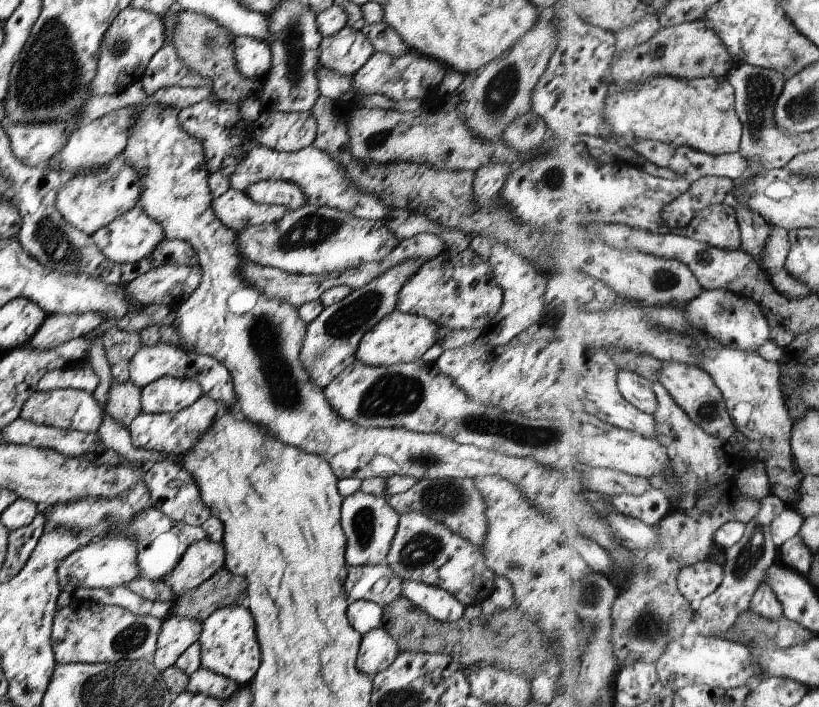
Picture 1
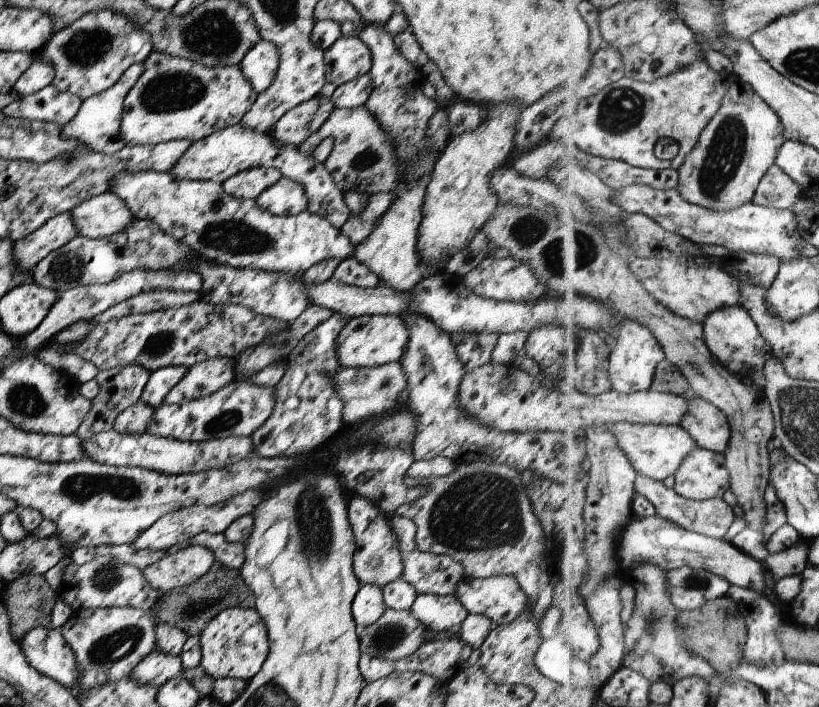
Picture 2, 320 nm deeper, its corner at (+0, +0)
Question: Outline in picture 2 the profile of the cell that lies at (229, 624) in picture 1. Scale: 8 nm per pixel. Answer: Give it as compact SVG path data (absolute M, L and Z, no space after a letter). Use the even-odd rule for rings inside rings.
M230 607L219 612L198 635L200 668L211 679L230 677L249 681L261 669L267 656L267 634L253 609Z

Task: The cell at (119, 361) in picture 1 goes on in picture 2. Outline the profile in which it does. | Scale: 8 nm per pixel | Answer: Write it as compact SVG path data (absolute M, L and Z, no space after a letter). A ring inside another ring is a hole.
M135 364L117 366L99 371L93 379L99 388L99 392L97 392L97 396L90 398L89 412L85 414L84 420L79 424L78 430L75 432L78 439L87 440L87 438L92 438L93 434L97 434L97 432L106 432L112 429L115 418L127 406L135 404L140 399L143 386L145 386L149 374L148 371Z

